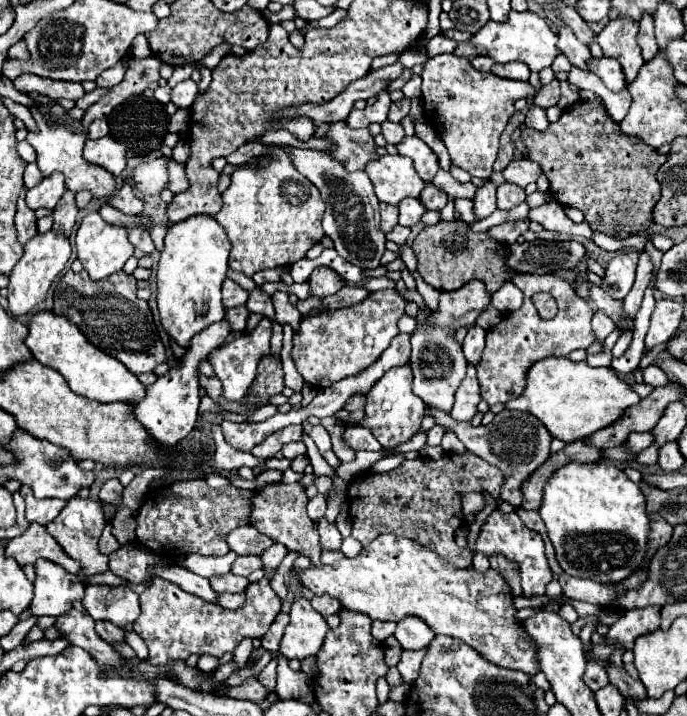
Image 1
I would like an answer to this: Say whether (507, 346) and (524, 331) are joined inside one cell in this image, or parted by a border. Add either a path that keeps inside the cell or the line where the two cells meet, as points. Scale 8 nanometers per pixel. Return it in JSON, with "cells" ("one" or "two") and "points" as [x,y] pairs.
{"cells":"one","points":[[516,339]]}

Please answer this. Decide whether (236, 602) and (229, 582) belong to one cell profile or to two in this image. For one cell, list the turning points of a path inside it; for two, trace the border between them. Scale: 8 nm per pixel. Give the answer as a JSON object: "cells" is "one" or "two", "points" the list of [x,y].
{"cells":"two","points":[[218,595],[223,595],[226,593],[245,593]]}

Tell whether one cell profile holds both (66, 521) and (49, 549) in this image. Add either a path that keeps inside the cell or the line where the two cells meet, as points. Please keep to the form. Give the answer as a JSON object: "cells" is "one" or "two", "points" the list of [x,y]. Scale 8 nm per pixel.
{"cells":"two","points":[[46,525],[49,534],[59,543],[65,554],[79,562],[80,570],[77,575]]}

